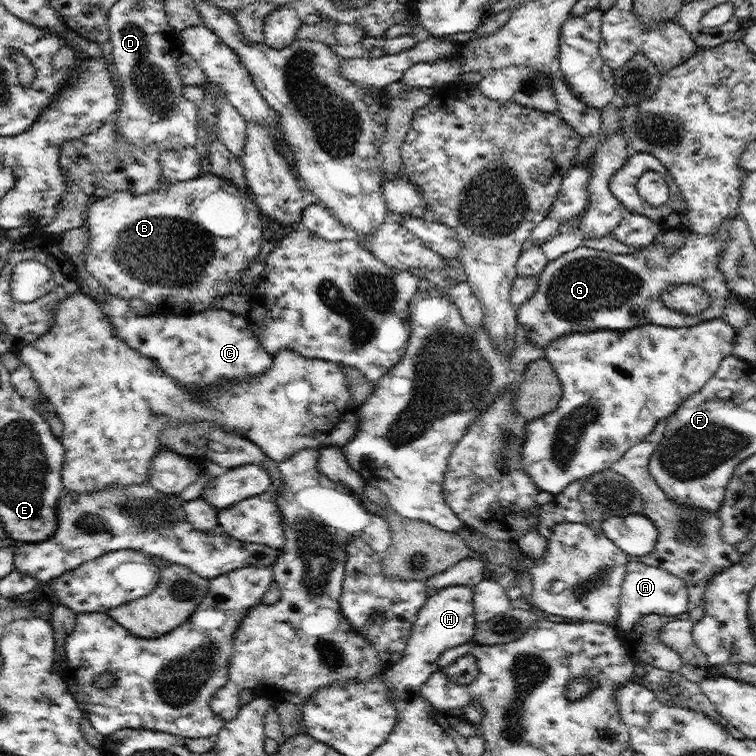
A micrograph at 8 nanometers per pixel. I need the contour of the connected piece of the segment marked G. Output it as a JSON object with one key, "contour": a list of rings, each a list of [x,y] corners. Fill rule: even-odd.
{"contour":[[[739,212],[728,216],[714,236],[702,236],[697,232],[686,229],[686,242],[670,253],[660,242],[656,245],[650,244],[648,247],[638,250],[636,254],[610,254],[610,252],[600,252],[592,250],[584,245],[576,248],[573,252],[566,252],[560,258],[548,262],[544,271],[540,273],[536,292],[529,300],[526,300],[517,309],[517,319],[521,332],[525,338],[529,338],[533,344],[546,349],[551,340],[556,340],[561,336],[571,332],[592,332],[600,328],[610,331],[624,331],[636,326],[645,324],[658,324],[664,327],[691,327],[706,322],[707,320],[722,319],[726,300],[732,298],[732,292],[726,283],[726,277],[720,270],[720,259],[726,246],[730,244],[729,228]],[[672,285],[693,285],[704,289],[710,297],[710,306],[698,314],[678,314],[670,311],[662,302],[663,290]]]}

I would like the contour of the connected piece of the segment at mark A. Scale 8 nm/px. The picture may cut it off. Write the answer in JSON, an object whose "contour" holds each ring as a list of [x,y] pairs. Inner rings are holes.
{"contour":[[[634,558],[627,562],[625,579],[621,586],[621,601],[617,620],[612,624],[622,638],[646,615],[681,617],[687,613],[688,593],[686,583],[662,568],[644,564]]]}

